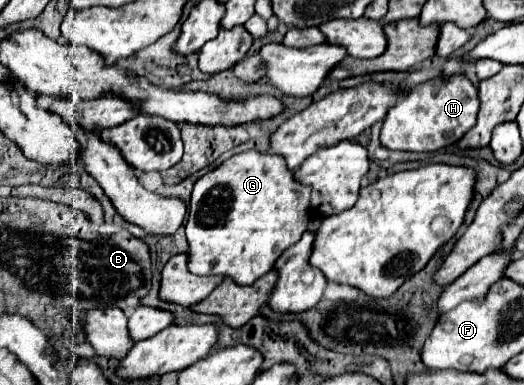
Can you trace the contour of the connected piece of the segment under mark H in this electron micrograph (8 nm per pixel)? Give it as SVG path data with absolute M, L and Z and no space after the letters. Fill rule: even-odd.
M455 76L455 80L447 80L447 84L439 84L439 80L427 80L415 86L415 92L399 98L399 104L389 108L383 120L379 142L389 150L437 152L455 144L469 128L473 128L477 112L479 96L475 86L465 76Z

